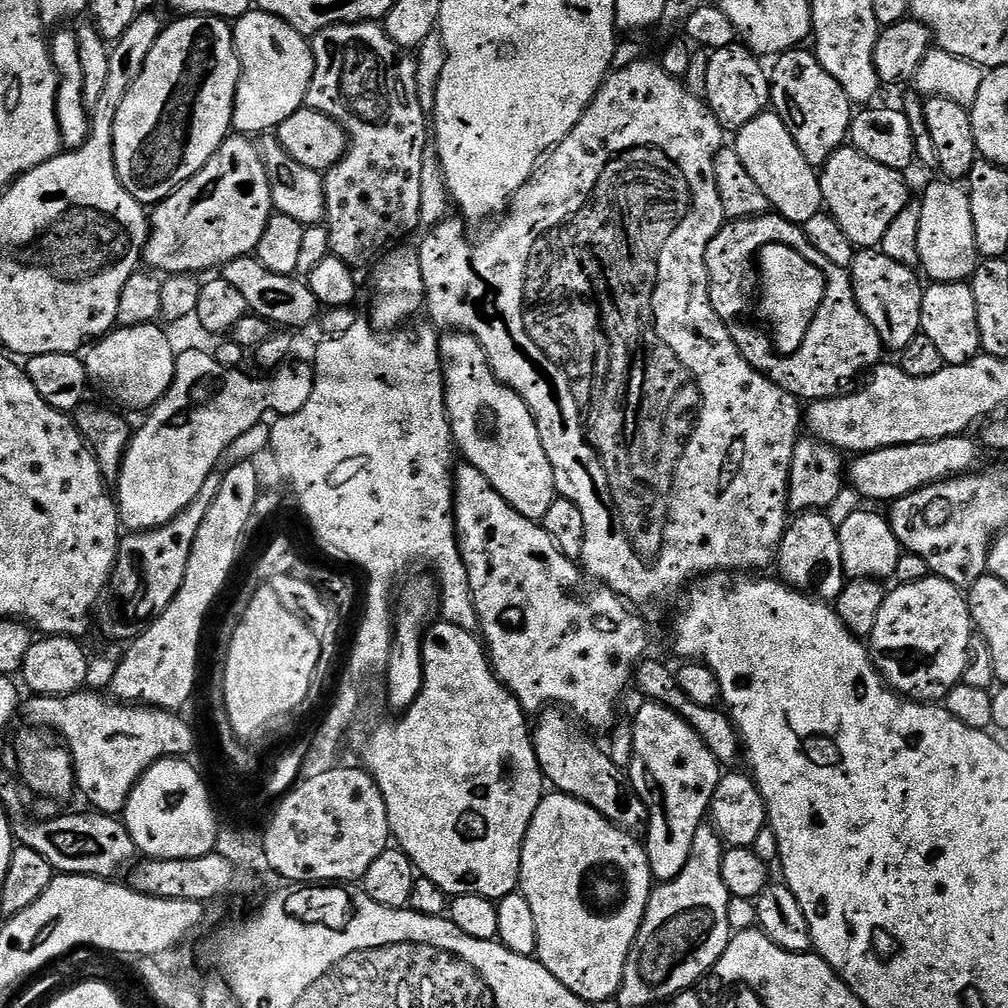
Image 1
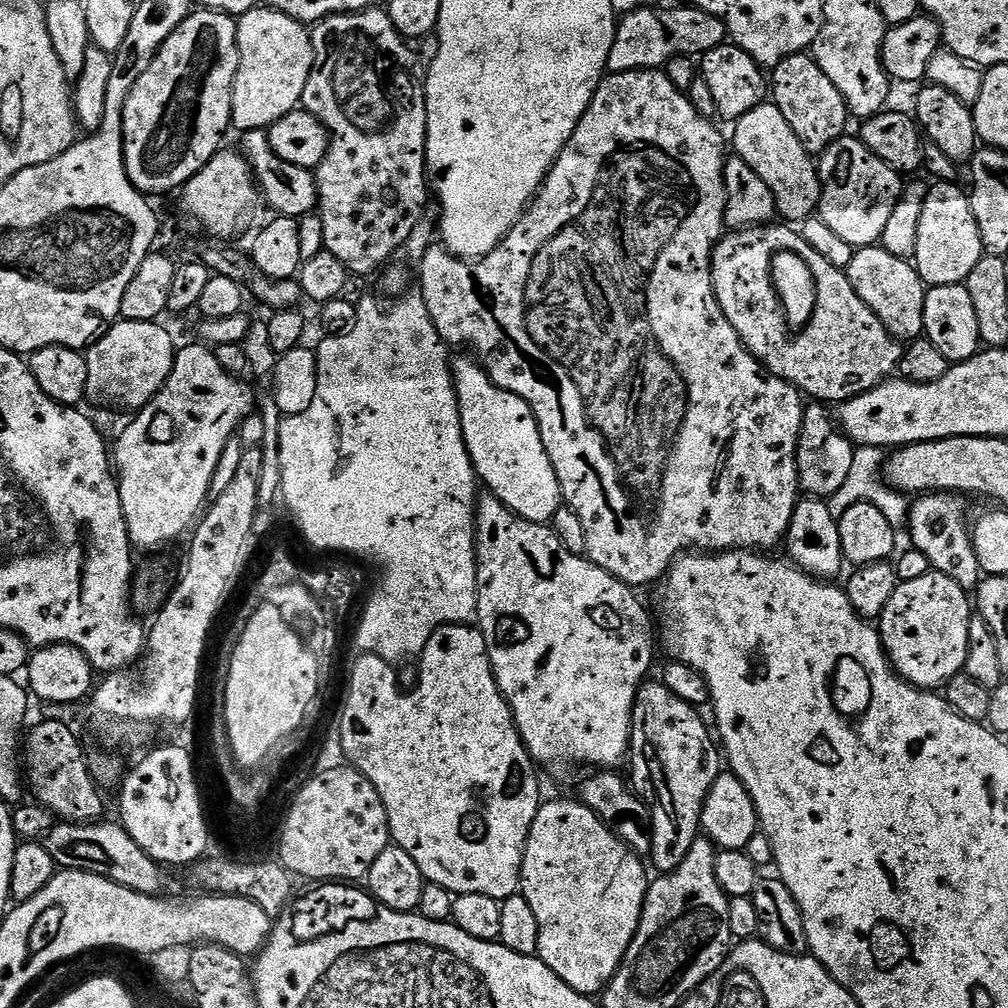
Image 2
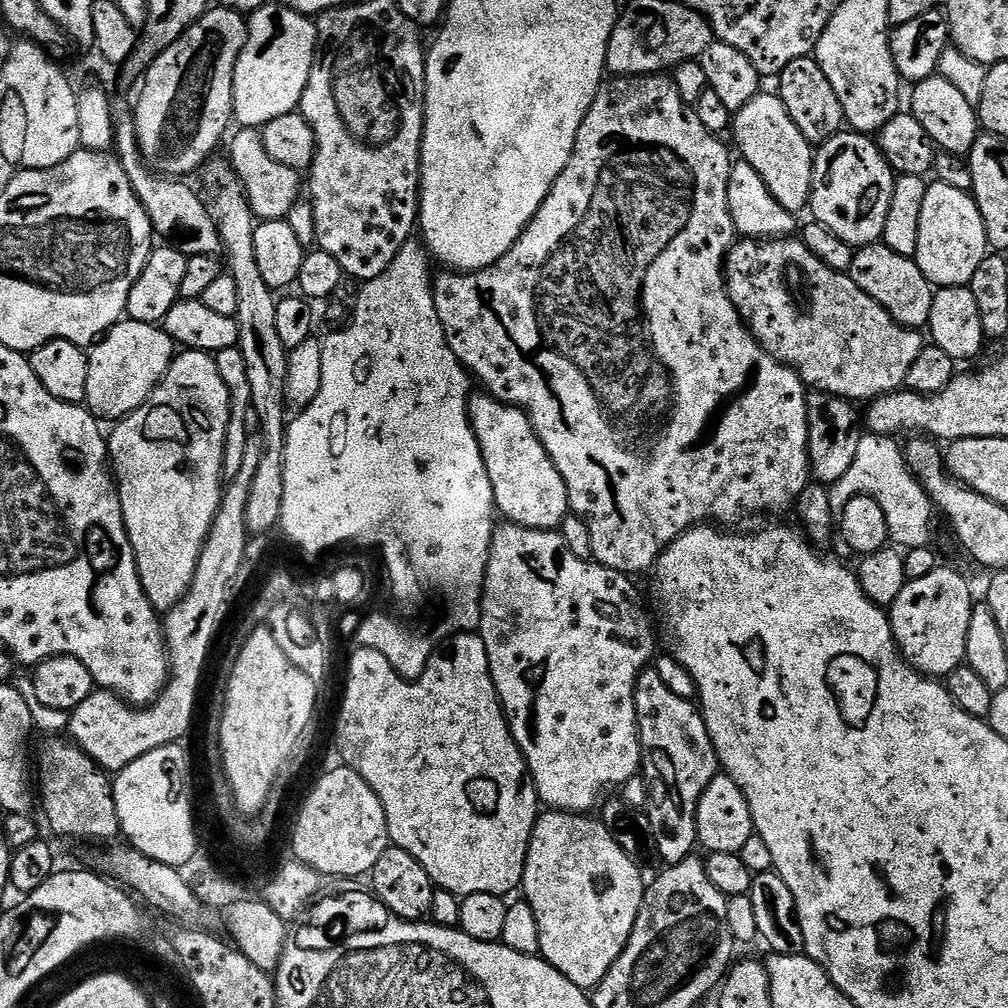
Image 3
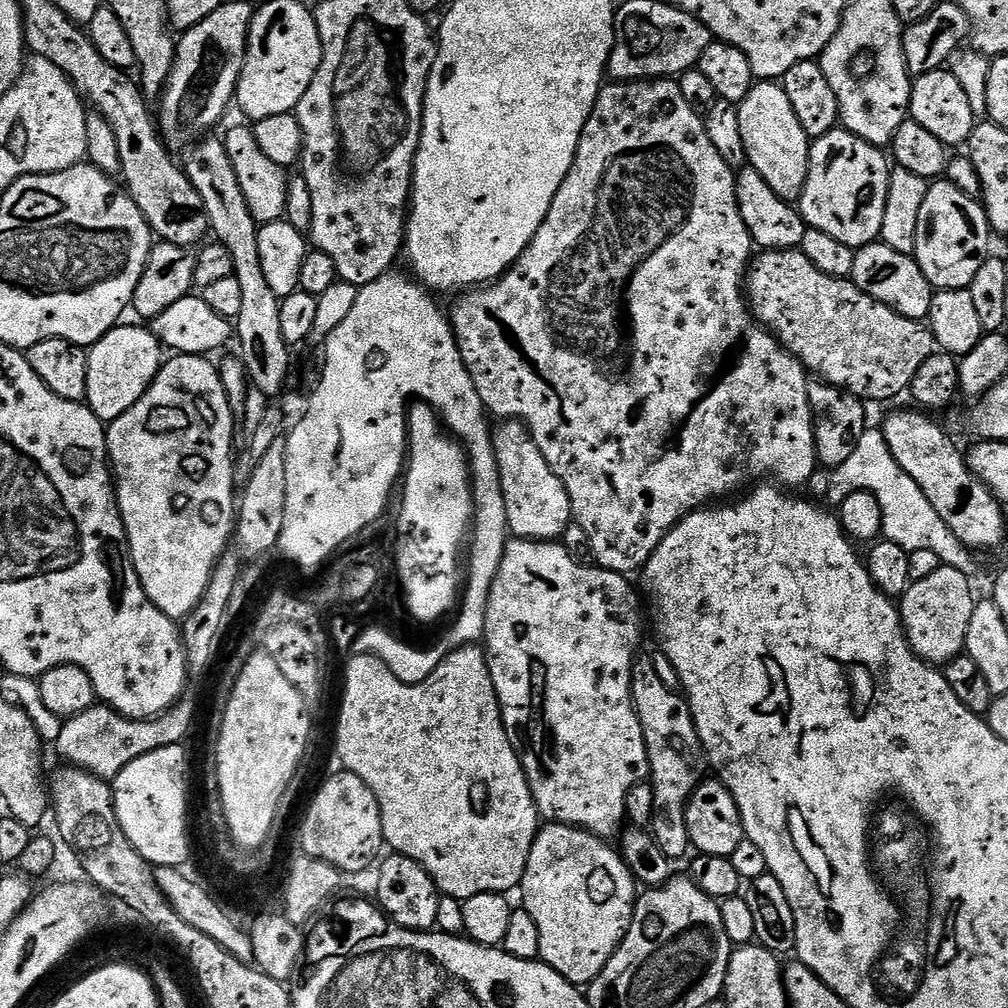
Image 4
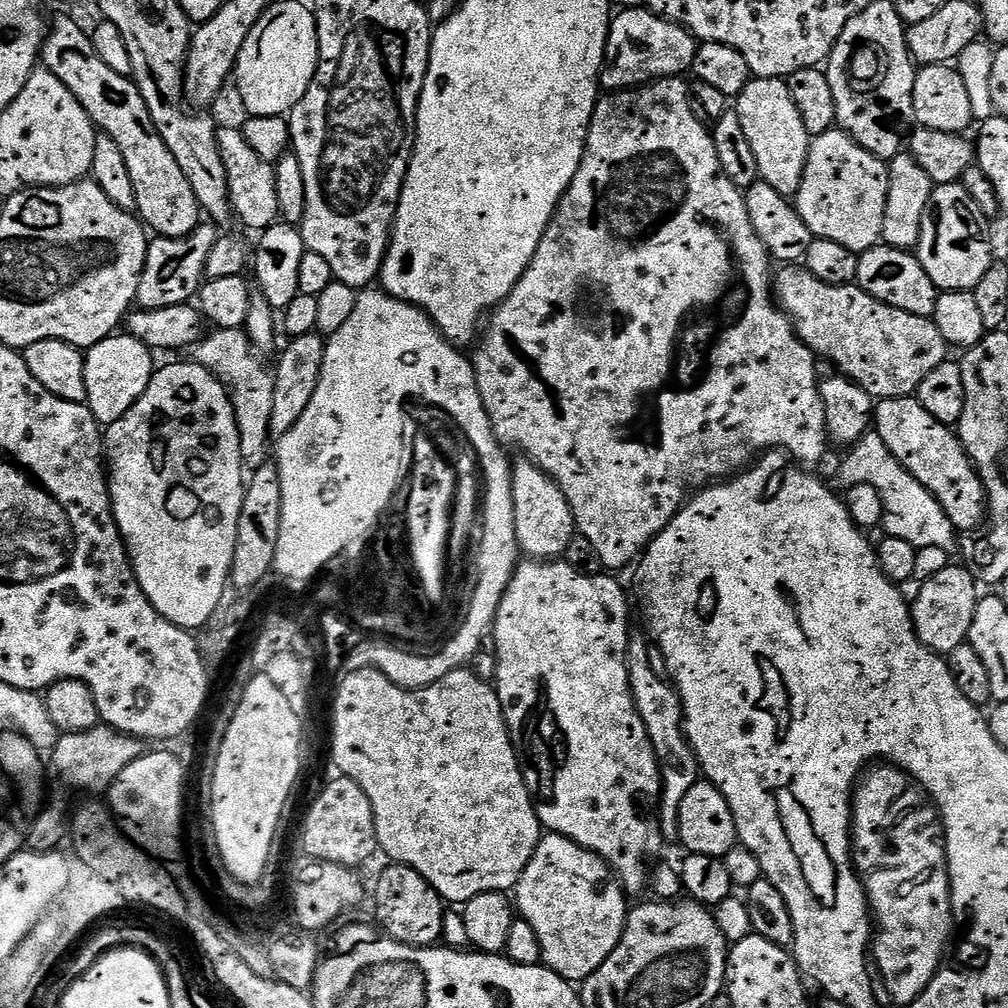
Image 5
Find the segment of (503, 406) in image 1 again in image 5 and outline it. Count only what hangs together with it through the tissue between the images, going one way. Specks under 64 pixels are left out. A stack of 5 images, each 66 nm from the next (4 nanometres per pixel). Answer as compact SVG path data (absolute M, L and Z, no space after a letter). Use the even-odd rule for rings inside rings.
M520 458L511 465L514 498L514 523L517 530L519 551L525 557L554 560L563 557L570 542L578 535L576 519L568 499L552 477L536 467L531 460Z

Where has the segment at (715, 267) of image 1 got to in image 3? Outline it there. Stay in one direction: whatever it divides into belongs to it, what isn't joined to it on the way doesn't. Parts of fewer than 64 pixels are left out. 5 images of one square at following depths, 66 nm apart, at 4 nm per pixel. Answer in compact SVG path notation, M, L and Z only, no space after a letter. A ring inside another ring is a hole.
M751 238L741 239L733 244L728 251L728 256L724 260L724 284L728 287L728 297L730 302L734 304L738 314L748 326L749 332L762 346L762 350L766 350L779 364L784 364L787 368L792 368L800 376L800 380L809 389L817 392L825 392L826 394L834 394L841 396L849 402L857 402L856 400L864 400L863 402L871 402L880 396L888 396L891 392L899 392L904 388L906 382L906 373L910 370L910 366L914 364L918 354L926 347L926 340L920 337L919 331L904 328L890 313L883 308L878 302L874 302L874 298L870 298L870 294L866 294L866 290L862 290L851 278L848 272L839 272L838 270L830 270L830 266L826 266L826 262L822 262L818 258L814 258L814 254L810 254L810 250L805 246L803 239L800 238L777 238L775 240L753 240ZM791 268L797 268L804 275L804 280L808 283L808 296L812 301L805 306L804 312L800 312L800 308L796 305L796 300L792 297L792 292L788 289L788 271Z

